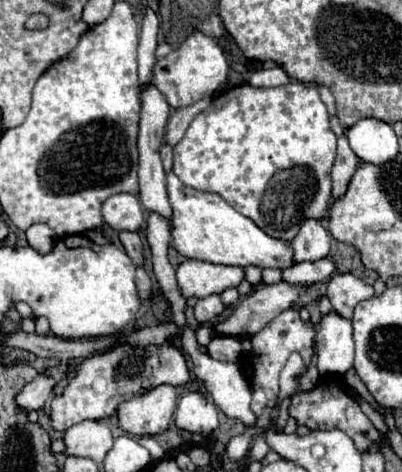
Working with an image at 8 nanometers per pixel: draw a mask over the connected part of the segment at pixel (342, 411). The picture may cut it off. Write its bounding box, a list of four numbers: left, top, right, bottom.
[289,377,383,453]

